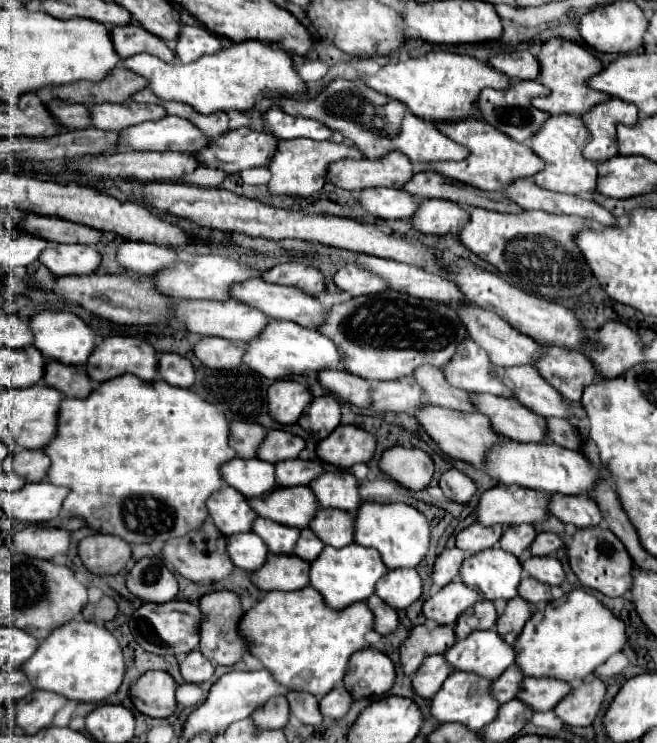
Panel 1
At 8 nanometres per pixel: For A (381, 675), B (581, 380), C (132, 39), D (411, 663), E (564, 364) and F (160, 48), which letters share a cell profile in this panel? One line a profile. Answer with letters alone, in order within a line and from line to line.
A
B E
C F
D

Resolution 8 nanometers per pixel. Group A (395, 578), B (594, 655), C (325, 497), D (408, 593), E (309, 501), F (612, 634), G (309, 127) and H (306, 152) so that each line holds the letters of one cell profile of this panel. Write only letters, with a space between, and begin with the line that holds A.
A D
B F
C
E
G
H

